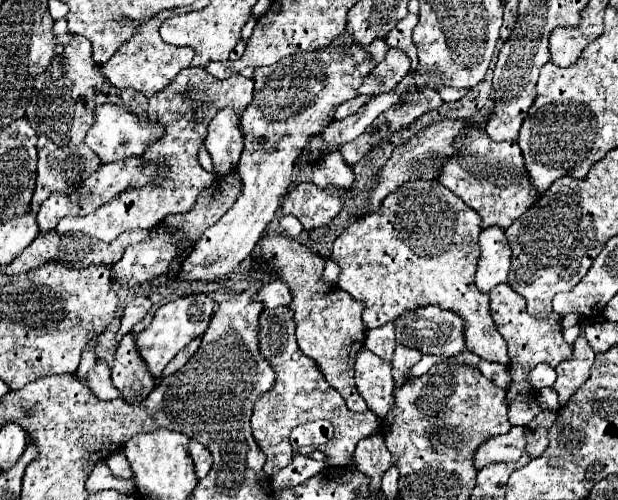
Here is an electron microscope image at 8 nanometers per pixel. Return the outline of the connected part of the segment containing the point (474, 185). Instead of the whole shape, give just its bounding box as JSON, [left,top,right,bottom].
[439,125,537,229]

